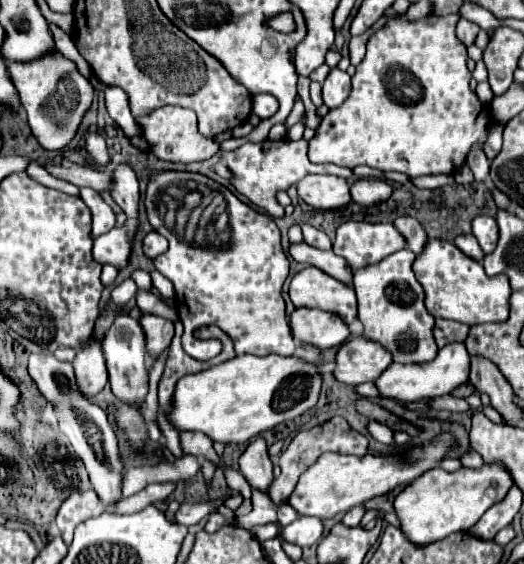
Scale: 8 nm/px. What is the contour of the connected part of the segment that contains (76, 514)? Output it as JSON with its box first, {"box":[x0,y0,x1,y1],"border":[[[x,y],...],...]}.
{"box":[56,489,106,545],"border":[[[90,489],[90,491],[76,491],[76,495],[70,495],[70,499],[66,499],[66,503],[62,503],[58,515],[56,515],[56,525],[60,529],[60,535],[64,539],[66,545],[72,543],[72,533],[76,529],[78,523],[90,519],[90,517],[98,517],[106,511],[106,505],[98,499],[98,495]]]}

